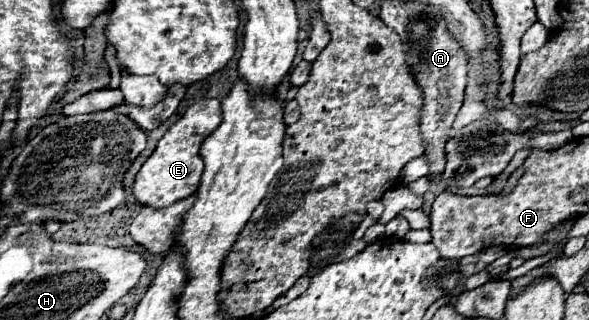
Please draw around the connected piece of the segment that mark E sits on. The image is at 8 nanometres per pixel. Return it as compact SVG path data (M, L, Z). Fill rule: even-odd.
M201 100L187 108L187 112L167 130L159 140L155 152L147 158L133 182L133 196L151 208L165 208L177 200L183 200L199 188L203 174L203 160L199 148L203 140L221 124L221 102L219 100Z

